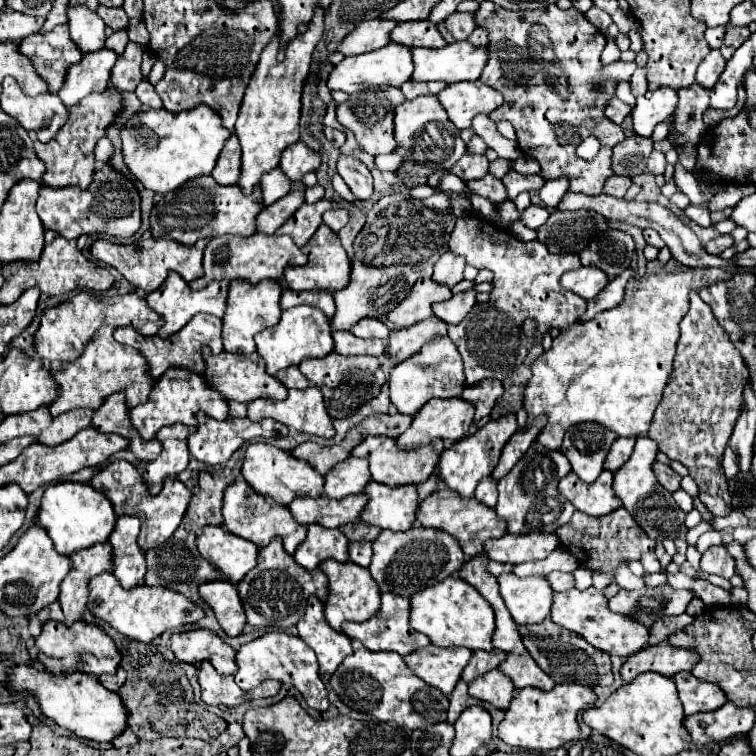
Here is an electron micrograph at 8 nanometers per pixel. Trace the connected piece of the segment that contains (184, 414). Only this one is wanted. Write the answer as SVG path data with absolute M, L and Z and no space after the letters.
M168 369L160 379L156 379L148 401L130 409L130 421L134 429L140 433L144 439L154 439L158 429L174 423L184 423L196 427L196 413L204 411L208 417L214 417L218 421L228 417L228 403L218 391L210 389L204 375L196 375L188 369Z

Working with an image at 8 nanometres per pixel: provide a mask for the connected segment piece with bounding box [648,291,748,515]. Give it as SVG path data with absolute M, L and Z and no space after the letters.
M698 291L690 293L690 309L680 321L680 341L674 357L674 379L664 389L664 397L654 413L648 435L658 441L662 453L688 467L690 477L698 485L698 497L712 515L726 515L728 509L726 501L718 495L728 493L726 477L722 471L722 453L742 407L742 389L748 377L746 373L748 369L744 365L742 355L738 353L738 349L734 349L734 343L730 341L730 337L726 337L726 331L718 325L718 321L714 321L710 307L700 299Z

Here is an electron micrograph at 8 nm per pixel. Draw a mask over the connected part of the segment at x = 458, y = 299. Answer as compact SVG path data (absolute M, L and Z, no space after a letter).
M470 289L464 293L452 295L448 301L434 303L432 311L440 321L448 325L458 325L468 315L468 311L474 307L474 303L476 303L476 291Z

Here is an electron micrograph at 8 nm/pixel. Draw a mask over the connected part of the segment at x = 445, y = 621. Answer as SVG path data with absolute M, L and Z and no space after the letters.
M450 577L438 585L426 587L410 599L410 625L424 633L438 647L468 647L472 651L492 649L494 611L488 601L460 577Z

